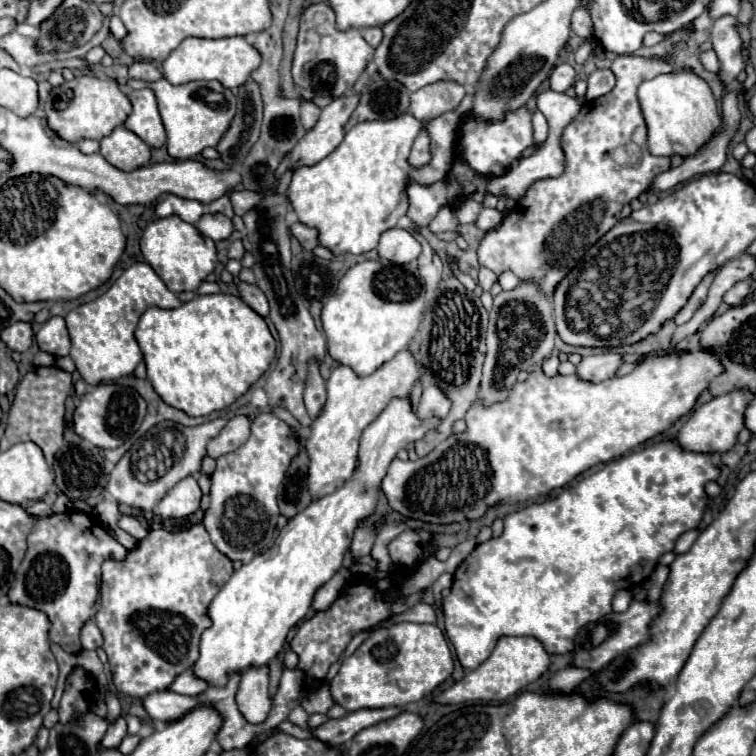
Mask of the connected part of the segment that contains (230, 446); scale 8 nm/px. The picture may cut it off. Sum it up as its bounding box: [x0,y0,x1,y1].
[207,415,249,459]

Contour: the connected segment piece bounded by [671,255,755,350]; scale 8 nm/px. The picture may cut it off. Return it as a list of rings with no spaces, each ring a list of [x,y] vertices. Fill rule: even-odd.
[[[741,255],[741,257],[737,257],[737,259],[727,261],[727,263],[721,267],[721,271],[717,273],[717,277],[713,279],[711,289],[709,289],[709,295],[707,295],[707,301],[695,311],[695,315],[693,315],[691,321],[687,321],[685,325],[681,325],[681,327],[675,329],[675,335],[673,335],[671,341],[671,350],[675,349],[677,341],[685,339],[685,337],[691,335],[691,333],[697,333],[699,327],[717,313],[717,309],[719,309],[721,303],[723,303],[723,295],[725,295],[737,281],[749,279],[751,273],[753,273],[753,269],[755,269],[755,259],[753,259],[751,255]]]

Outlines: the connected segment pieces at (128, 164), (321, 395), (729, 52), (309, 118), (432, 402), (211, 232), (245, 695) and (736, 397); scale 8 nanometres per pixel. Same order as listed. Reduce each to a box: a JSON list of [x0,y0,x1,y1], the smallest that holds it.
[[99,127,151,171],[305,361,325,421],[711,15,743,83],[301,101,321,129],[417,385,451,419],[197,213,235,241],[237,667,273,723],[677,389,753,453]]

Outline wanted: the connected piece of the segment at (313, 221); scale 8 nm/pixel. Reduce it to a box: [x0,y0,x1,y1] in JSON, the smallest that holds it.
[287,94,473,255]

